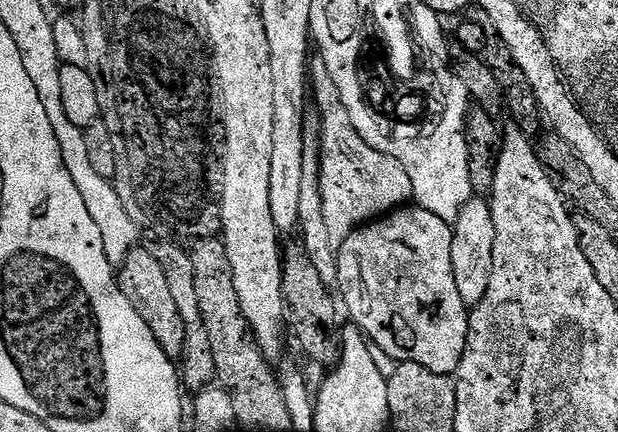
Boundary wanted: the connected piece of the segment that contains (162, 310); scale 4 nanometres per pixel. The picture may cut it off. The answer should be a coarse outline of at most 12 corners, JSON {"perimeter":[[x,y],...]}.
{"perimeter":[[136,247],[118,266],[125,299],[172,359],[185,323],[161,263]]}

